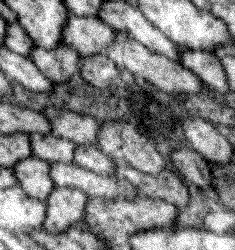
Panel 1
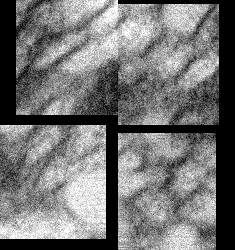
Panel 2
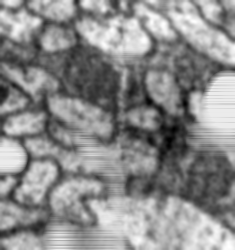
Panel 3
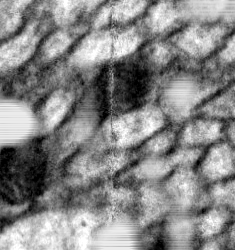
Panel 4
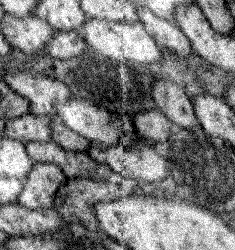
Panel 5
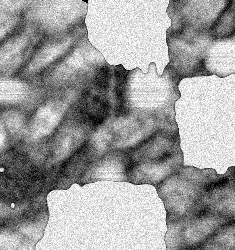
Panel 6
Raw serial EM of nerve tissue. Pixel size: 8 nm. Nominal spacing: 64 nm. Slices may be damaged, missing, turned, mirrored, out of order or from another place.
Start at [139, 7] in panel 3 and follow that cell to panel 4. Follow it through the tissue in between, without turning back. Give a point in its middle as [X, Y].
[54, 44]

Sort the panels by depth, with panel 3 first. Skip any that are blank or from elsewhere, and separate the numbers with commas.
3, 5, 4, 6, 2, 1

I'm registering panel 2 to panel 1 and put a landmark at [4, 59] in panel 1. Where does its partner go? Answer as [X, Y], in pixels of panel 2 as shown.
[214, 63]

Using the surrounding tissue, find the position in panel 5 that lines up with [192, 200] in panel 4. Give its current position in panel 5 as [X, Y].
[42, 200]

